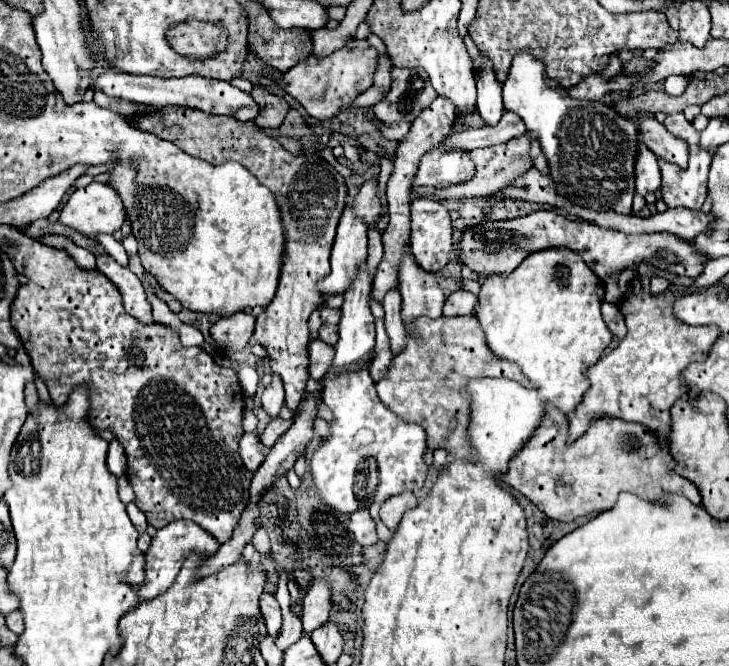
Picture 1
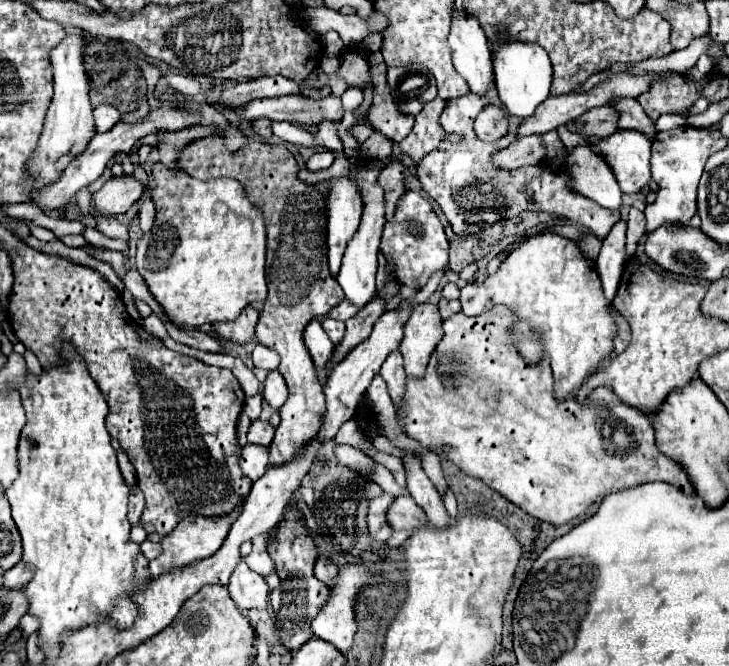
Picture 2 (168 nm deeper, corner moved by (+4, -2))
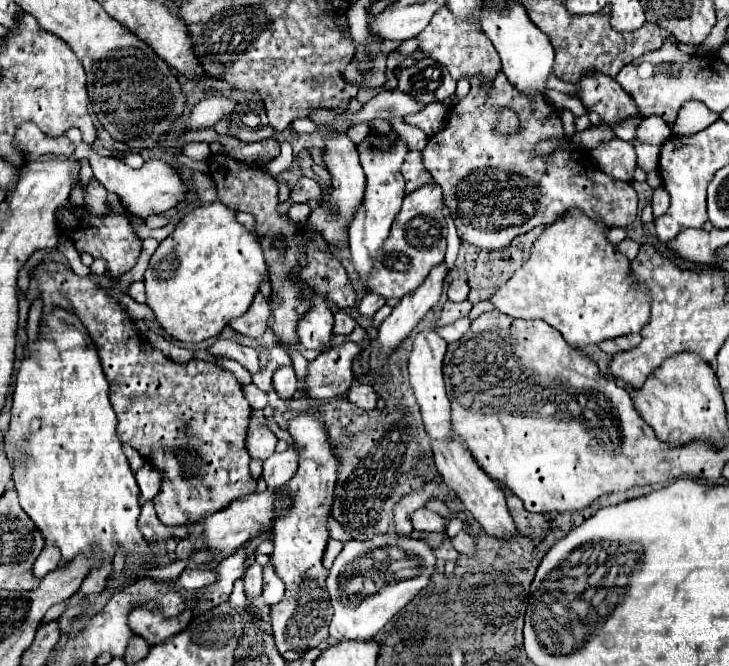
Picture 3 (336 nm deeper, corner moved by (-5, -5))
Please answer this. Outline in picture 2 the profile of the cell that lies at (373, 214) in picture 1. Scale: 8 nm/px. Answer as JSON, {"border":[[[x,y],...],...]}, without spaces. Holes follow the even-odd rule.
{"border":[[[391,161],[379,175],[379,185],[385,189],[385,207],[387,219],[391,219],[395,211],[397,199],[405,193],[405,167],[399,161]]]}

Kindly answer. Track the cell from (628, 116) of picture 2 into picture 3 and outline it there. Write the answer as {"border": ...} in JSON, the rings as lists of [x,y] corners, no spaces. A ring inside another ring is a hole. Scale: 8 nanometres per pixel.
{"border":[[[590,72],[586,74],[578,84],[580,88],[580,100],[590,112],[598,112],[604,124],[616,126],[622,124],[626,118],[638,116],[636,102],[632,102],[632,96],[612,78]]]}

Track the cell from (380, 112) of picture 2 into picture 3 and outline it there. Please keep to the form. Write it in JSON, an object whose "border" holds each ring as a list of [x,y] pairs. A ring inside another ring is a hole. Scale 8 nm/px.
{"border":[[[432,102],[432,104],[428,104],[424,110],[420,110],[420,112],[416,112],[416,114],[410,114],[410,116],[404,116],[404,122],[410,124],[410,126],[420,128],[426,136],[432,136],[432,134],[436,134],[440,128],[444,128],[446,114],[448,114],[448,108],[446,108],[444,104]]]}

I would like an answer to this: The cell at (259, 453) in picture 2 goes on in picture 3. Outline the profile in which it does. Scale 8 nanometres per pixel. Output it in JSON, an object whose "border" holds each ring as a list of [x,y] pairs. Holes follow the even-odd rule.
{"border":[[[286,450],[286,452],[274,452],[262,468],[262,478],[266,482],[266,486],[270,490],[282,486],[284,482],[288,482],[292,478],[292,474],[296,472],[296,464],[298,464],[298,454],[294,450]]]}

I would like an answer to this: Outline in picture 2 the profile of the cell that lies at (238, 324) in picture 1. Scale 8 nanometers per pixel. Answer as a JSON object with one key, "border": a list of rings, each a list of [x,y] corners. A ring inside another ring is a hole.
{"border":[[[251,305],[241,311],[241,315],[227,323],[215,323],[215,333],[237,343],[247,343],[255,337],[255,325],[259,319],[259,311],[255,311]]]}

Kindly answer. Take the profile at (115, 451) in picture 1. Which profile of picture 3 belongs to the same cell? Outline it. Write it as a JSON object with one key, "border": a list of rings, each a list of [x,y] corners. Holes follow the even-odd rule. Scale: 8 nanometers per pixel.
{"border":[[[148,462],[136,472],[136,482],[140,486],[140,494],[144,500],[152,500],[154,494],[160,490],[160,474]]]}

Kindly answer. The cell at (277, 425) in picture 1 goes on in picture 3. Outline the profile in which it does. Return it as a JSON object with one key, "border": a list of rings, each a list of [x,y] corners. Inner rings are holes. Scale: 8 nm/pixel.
{"border":[[[250,424],[248,436],[246,436],[246,448],[252,458],[266,460],[276,450],[278,438],[266,424]]]}

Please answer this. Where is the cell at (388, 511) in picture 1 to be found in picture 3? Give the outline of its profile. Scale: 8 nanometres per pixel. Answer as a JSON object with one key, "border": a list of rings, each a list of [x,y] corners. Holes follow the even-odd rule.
{"border":[[[420,508],[416,510],[416,514],[412,514],[412,526],[414,530],[424,530],[424,532],[444,532],[446,530],[444,518],[426,508]]]}

